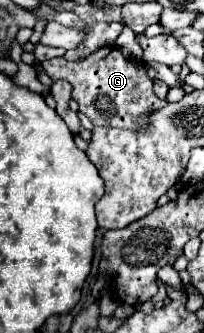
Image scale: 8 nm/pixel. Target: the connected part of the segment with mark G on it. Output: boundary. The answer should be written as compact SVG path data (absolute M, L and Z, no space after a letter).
M115 46L99 48L87 58L69 62L63 56L41 62L43 70L53 80L69 80L73 86L73 98L79 102L79 110L91 118L95 126L115 126L115 128L137 128L135 124L141 116L155 108L163 108L167 102L157 98L153 92L153 80L147 76L147 66L137 60L129 60Z

